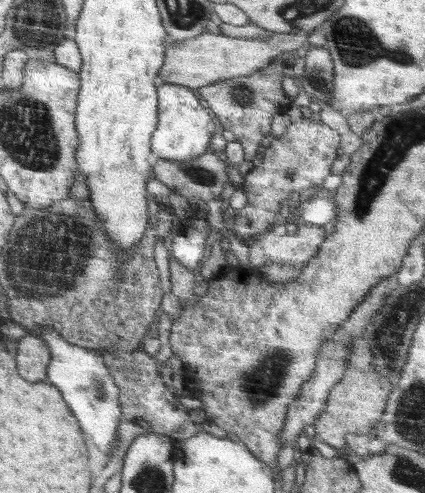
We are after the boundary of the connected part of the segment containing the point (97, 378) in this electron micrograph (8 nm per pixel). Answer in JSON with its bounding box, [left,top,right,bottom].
[28,329,121,454]

